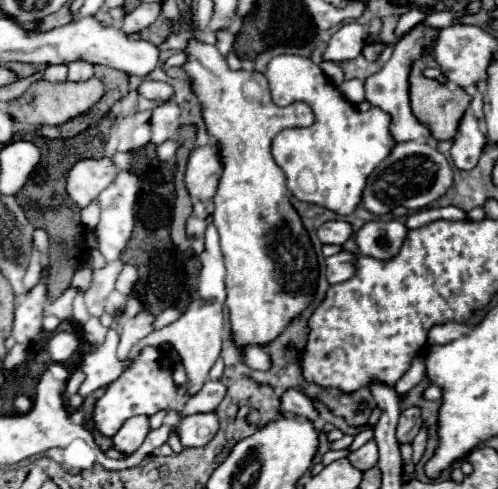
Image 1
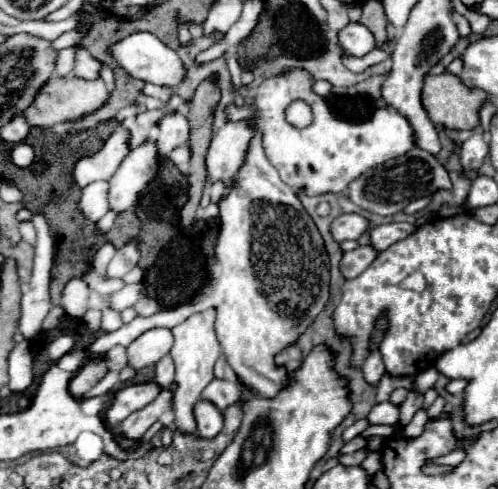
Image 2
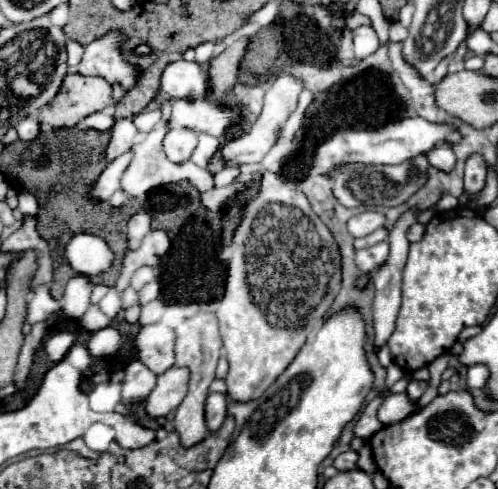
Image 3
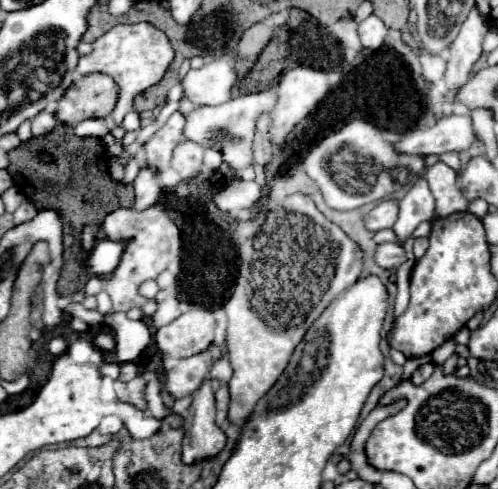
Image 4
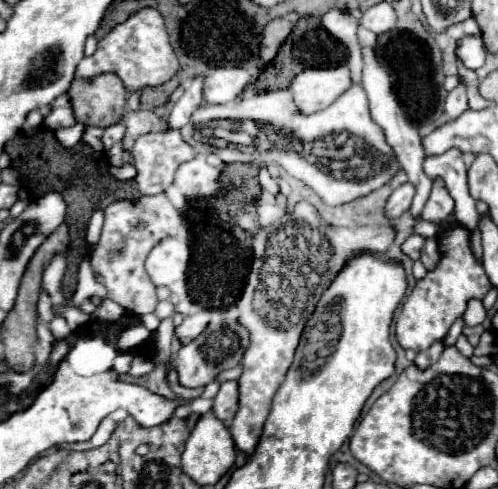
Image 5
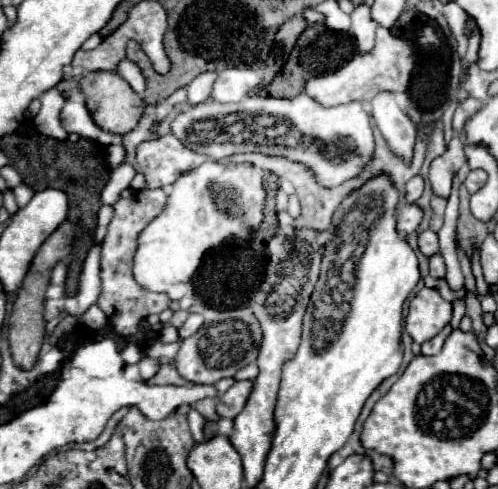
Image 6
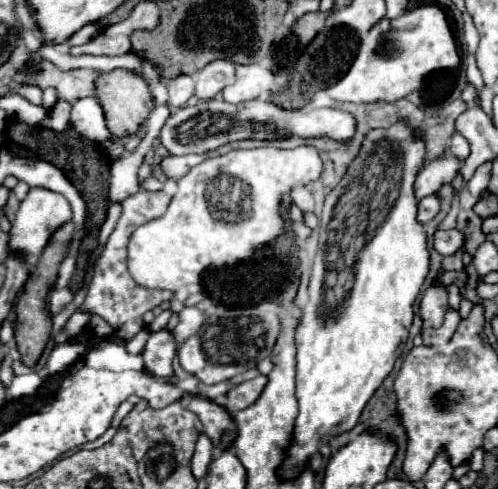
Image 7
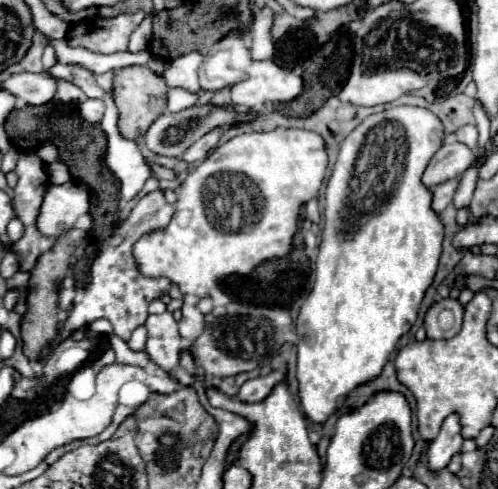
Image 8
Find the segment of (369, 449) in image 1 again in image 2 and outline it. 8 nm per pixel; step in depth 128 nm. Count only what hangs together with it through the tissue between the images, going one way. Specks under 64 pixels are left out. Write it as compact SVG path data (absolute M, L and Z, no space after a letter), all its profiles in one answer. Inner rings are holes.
M358 450L358 452L352 452L352 454L342 454L338 458L338 462L344 464L344 466L360 466L364 458L366 458L366 452L364 450Z

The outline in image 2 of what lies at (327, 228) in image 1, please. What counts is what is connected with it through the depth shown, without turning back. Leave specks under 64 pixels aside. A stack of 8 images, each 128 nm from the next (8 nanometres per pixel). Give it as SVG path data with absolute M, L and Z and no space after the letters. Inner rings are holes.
M342 214L332 222L332 236L338 242L344 240L358 240L370 228L368 218L360 214Z

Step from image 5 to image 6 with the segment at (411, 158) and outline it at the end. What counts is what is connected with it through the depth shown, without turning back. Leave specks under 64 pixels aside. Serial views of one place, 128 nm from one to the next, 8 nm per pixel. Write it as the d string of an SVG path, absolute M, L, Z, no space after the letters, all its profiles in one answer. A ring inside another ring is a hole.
M360 4L352 10L350 14L350 32L354 34L356 42L358 42L358 48L360 52L366 52L374 46L374 34L376 34L376 20L372 20L370 16L370 6L368 4ZM382 92L370 100L370 112L374 116L374 122L378 130L388 140L392 152L402 156L404 160L410 160L416 128L410 122L410 118L402 112L402 108L396 102L396 96L390 92Z

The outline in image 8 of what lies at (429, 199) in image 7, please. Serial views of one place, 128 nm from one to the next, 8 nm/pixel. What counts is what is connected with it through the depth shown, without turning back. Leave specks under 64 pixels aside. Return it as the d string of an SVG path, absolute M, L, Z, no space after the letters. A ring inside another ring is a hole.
M452 178L452 180L448 180L448 182L444 182L444 184L438 184L438 186L434 188L432 208L434 208L436 212L442 212L442 210L452 202L458 182L460 182L460 178Z

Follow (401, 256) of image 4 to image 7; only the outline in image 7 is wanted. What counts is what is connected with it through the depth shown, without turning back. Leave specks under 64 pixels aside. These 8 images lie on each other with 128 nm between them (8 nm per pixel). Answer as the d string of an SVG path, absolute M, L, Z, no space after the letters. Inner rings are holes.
M456 228L454 230L438 230L434 236L434 248L444 256L454 254L464 244L466 244L466 234L456 230Z

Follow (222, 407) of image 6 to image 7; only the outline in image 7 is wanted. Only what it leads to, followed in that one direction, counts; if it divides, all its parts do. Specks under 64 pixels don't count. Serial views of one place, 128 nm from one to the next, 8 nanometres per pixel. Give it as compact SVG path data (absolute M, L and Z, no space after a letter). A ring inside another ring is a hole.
M258 374L256 378L234 386L228 392L228 404L226 404L228 412L238 412L238 410L244 410L244 408L252 406L260 398L260 392L264 390L266 382L268 382L268 376Z

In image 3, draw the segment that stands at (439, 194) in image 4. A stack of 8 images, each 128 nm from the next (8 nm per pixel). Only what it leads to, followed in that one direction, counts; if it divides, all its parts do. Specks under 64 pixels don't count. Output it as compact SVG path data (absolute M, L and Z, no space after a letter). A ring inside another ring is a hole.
M448 146L434 148L426 156L428 156L430 166L436 168L436 170L440 170L440 172L452 172L454 166L456 166L456 156L454 156L454 152Z

